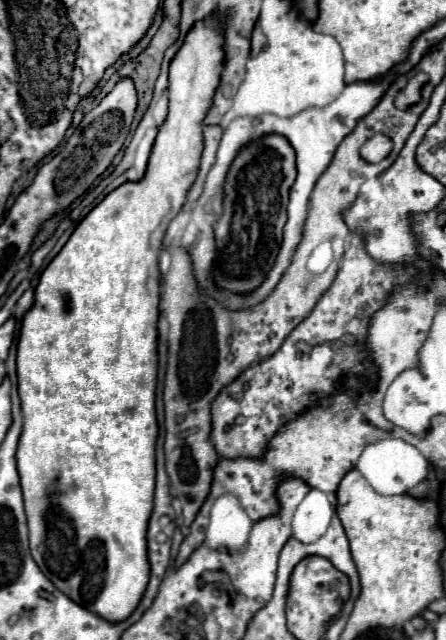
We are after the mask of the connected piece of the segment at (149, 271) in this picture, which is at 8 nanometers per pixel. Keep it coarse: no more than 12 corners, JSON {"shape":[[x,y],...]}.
{"shape":[[222,26],[17,343],[30,552],[116,624],[150,578],[158,250]]}

